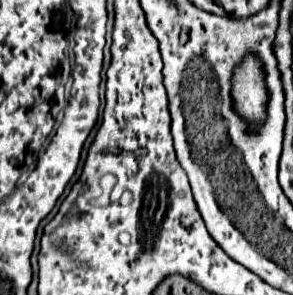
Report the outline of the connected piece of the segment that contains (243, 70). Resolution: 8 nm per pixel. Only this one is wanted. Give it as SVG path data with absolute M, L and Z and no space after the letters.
M248 56L234 74L234 102L246 120L262 120L266 112L266 86L262 82L262 64Z

